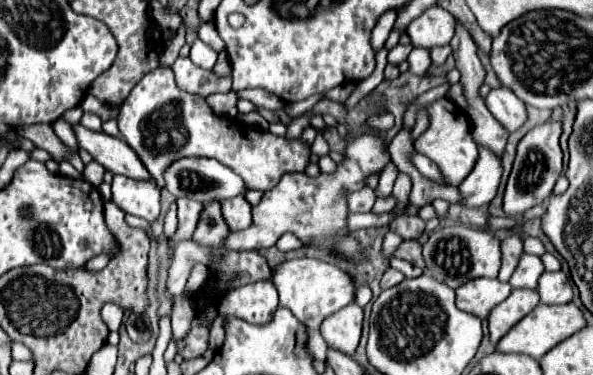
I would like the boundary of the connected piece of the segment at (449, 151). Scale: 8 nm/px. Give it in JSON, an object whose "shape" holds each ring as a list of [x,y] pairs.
{"shape":[[[447,97],[431,103],[431,127],[415,141],[415,151],[429,157],[439,167],[445,185],[459,187],[477,161],[477,145],[469,133],[467,113],[461,107],[455,107]]]}

